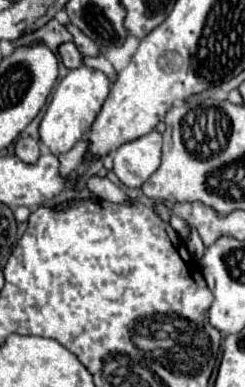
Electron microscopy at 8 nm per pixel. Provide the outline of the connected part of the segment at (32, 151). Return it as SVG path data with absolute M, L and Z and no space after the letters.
M20 137L18 143L16 143L16 155L24 163L36 163L36 159L40 157L40 145L38 145L38 141L34 141L32 137Z

